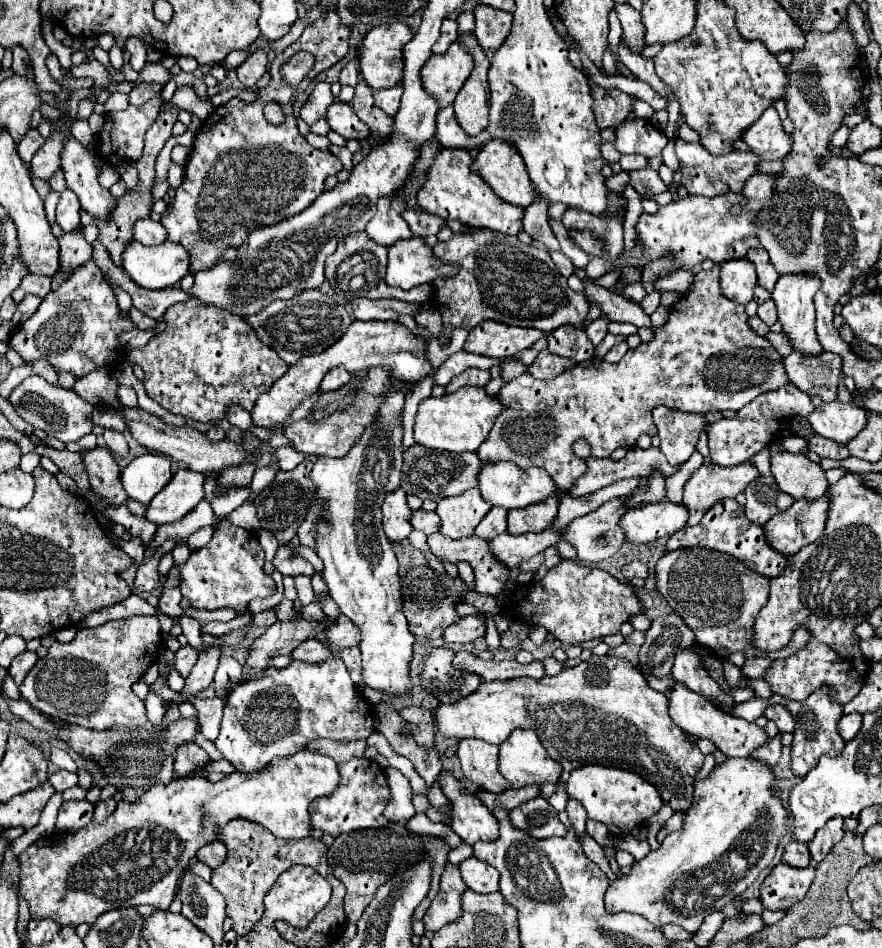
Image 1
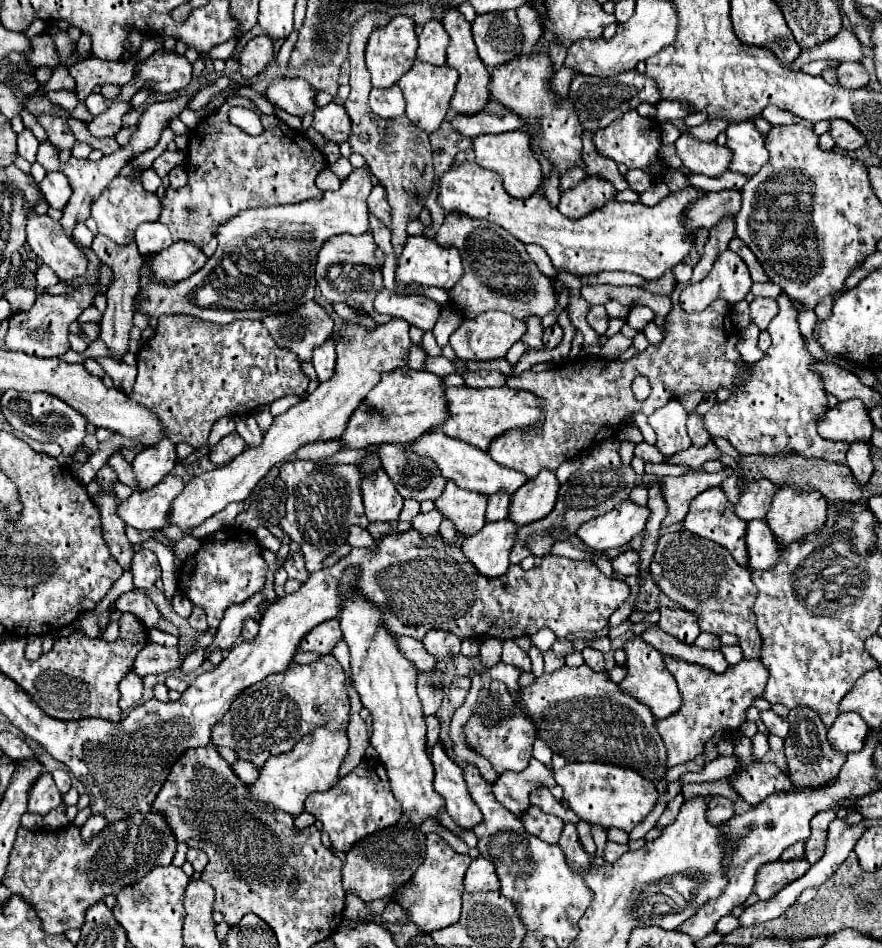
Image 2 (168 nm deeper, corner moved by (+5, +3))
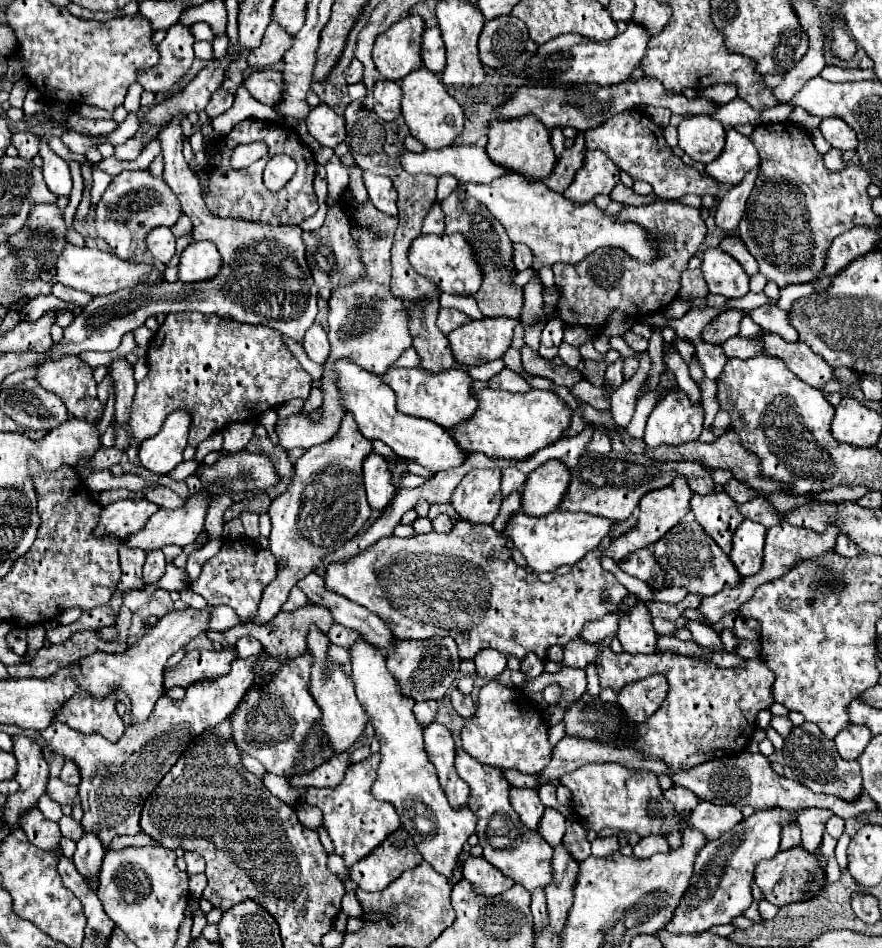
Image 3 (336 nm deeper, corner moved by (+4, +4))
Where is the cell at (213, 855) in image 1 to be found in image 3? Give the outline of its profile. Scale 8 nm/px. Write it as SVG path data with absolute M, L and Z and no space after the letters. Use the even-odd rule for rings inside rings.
M186 852L184 860L186 860L186 866L188 866L186 868L188 874L198 874L198 872L204 872L204 868L206 868L206 862L198 852Z

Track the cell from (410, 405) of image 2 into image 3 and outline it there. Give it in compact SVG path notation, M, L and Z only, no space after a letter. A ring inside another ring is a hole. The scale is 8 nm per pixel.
M388 368L386 374L382 376L382 382L386 382L394 390L398 412L414 418L432 420L438 426L444 426L446 430L470 418L470 414L474 414L478 406L470 390L472 380L468 378L466 372L456 368L450 368L444 372L432 372L424 368Z

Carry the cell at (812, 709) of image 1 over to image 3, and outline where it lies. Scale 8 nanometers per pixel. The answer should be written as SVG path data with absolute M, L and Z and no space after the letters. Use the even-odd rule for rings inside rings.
M804 722L802 726L792 726L790 734L784 738L784 762L792 768L798 782L808 786L812 792L832 794L844 800L854 800L862 792L862 778L860 778L860 766L856 760L844 760L834 740L828 740L822 730L818 730L816 724Z

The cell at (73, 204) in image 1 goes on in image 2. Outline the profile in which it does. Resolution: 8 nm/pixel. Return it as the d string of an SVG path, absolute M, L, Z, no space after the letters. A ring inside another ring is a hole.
M49 171L45 175L45 179L39 183L39 187L41 187L41 193L45 195L47 203L55 209L63 209L71 197L69 179L65 179L65 175L61 171Z

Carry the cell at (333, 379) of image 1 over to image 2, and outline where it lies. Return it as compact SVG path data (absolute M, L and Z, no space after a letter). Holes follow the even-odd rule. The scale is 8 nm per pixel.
M327 339L323 345L313 349L313 365L317 371L319 381L325 381L333 375L335 371L335 343L331 339Z

